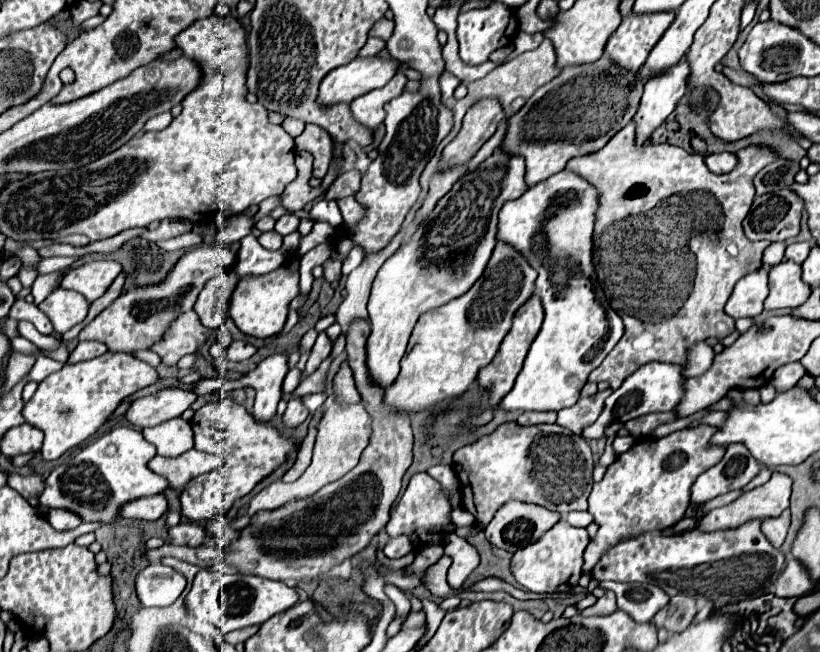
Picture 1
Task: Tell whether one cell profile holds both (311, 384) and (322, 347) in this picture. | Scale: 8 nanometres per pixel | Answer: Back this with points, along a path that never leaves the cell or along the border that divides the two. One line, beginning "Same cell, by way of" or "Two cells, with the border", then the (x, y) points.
Two cells, with the border (308, 375), (314, 373), (320, 367), (321, 363), (330, 356)

